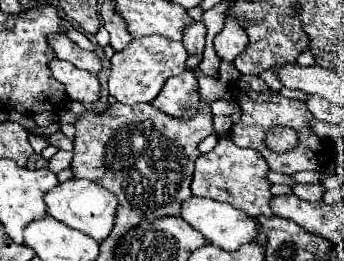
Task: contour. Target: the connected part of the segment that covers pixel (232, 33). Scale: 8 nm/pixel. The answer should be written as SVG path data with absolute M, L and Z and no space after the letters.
M233 17L225 19L225 27L221 33L215 35L213 39L213 45L215 45L215 53L219 55L221 61L227 61L227 63L233 63L235 57L239 53L243 53L243 49L247 47L249 39L247 35L243 33L243 29L235 23Z

